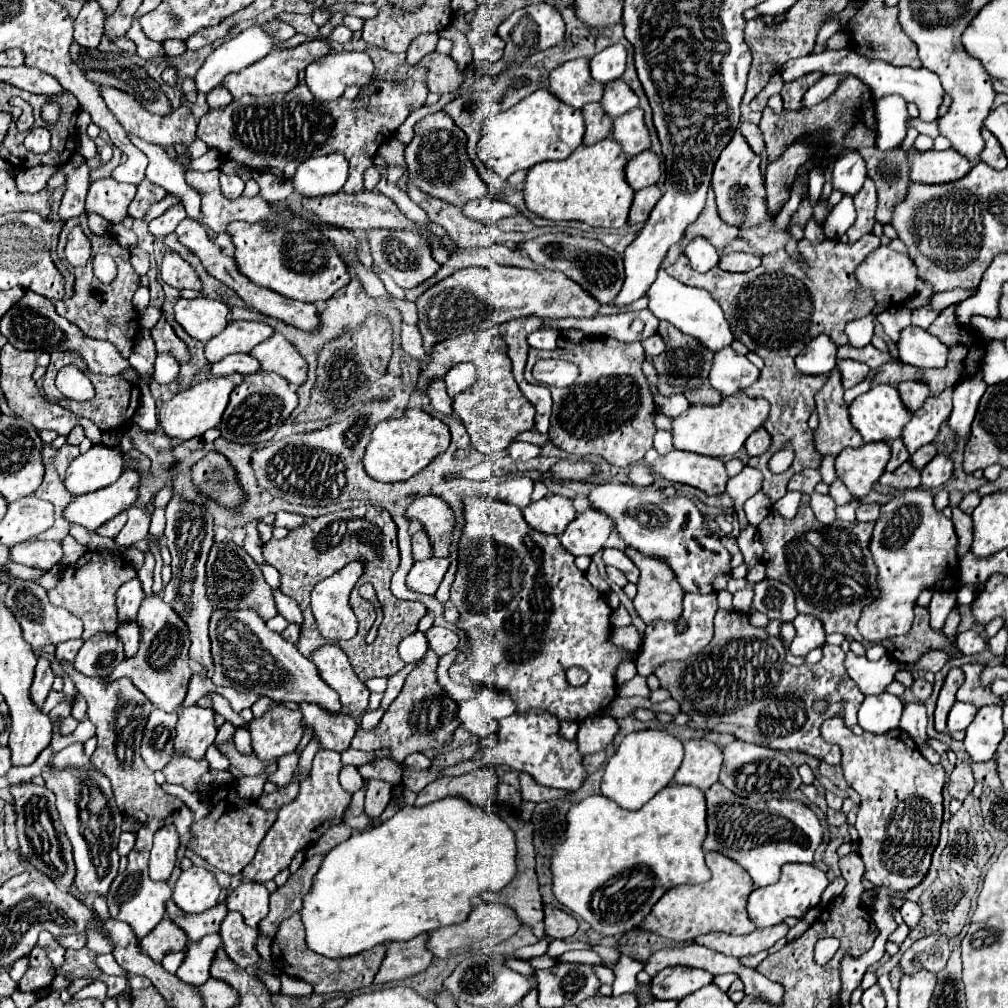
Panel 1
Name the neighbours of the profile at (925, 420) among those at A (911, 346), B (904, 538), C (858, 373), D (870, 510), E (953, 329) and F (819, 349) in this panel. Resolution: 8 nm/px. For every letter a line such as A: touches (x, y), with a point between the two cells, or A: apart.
A: apart
B: apart
C: apart
D: apart
E: touches (942, 391)
F: apart

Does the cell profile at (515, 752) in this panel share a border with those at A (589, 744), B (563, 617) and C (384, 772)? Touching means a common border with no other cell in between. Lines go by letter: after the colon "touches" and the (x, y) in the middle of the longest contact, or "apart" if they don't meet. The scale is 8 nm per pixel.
A: touches (578, 749)
B: touches (543, 711)
C: apart

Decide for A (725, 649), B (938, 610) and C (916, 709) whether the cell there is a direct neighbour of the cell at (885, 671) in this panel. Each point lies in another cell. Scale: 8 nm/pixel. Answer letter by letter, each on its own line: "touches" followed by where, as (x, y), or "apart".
A: touches (852, 677)
B: apart
C: apart

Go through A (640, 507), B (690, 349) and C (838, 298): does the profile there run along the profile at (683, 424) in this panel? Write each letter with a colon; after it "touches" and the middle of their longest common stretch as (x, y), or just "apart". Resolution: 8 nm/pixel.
A: apart
B: touches (708, 405)
C: touches (763, 399)

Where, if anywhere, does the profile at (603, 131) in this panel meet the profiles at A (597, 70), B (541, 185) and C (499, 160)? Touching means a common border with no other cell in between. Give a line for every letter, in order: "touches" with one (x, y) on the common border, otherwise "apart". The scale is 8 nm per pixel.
A: apart
B: touches (596, 141)
C: touches (584, 124)

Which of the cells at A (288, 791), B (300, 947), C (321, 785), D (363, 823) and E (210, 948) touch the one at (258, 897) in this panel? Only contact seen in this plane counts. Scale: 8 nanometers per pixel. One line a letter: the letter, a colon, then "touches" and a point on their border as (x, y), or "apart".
A: apart
B: apart
C: touches (254, 881)
D: apart
E: apart

